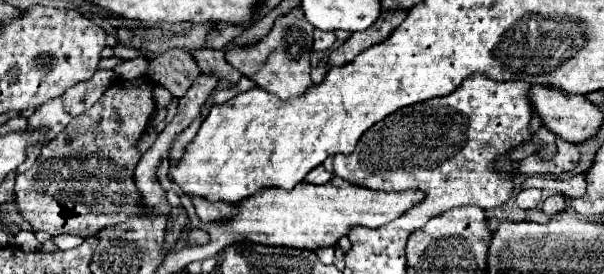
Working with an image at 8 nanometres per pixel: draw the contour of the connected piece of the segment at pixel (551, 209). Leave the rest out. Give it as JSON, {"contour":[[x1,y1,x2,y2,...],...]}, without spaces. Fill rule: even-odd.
{"contour":[[560,193,548,197,542,205,542,213,546,213,546,215,554,215,554,213,560,213,564,209,566,209,566,197]]}

